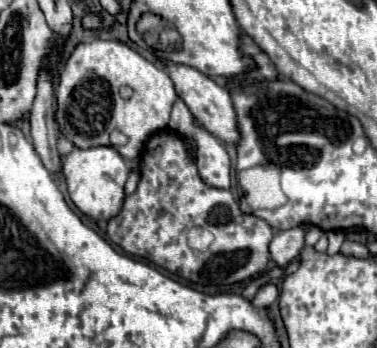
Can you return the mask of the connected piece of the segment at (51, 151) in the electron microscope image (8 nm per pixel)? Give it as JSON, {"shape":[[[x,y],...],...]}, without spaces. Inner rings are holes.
{"shape":[[[42,72],[38,78],[38,94],[34,100],[34,108],[30,114],[32,124],[32,144],[44,166],[56,176],[61,171],[62,157],[72,151],[73,144],[64,137],[59,137],[59,129],[54,122],[54,88],[52,74]]]}

